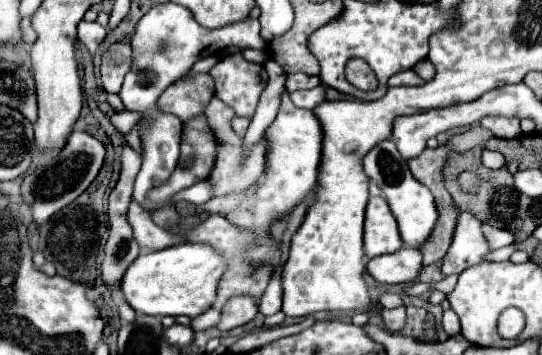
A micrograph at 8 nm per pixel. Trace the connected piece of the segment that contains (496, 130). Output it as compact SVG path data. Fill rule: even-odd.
M483 117L481 125L489 129L495 137L517 137L522 134L520 120L509 117Z

